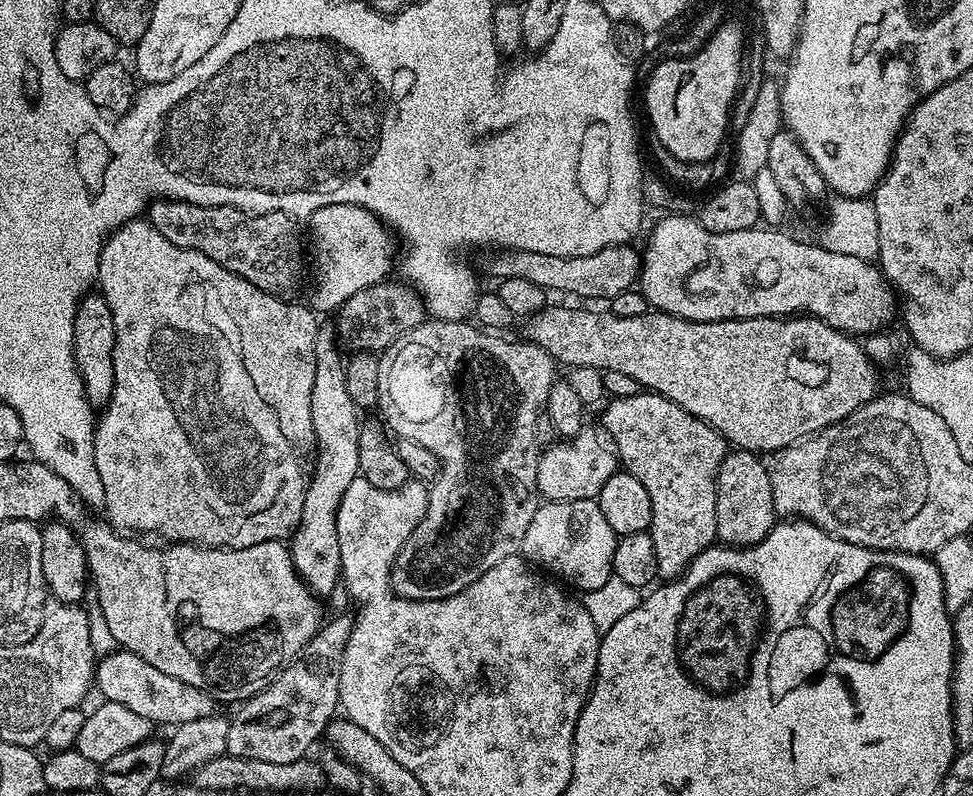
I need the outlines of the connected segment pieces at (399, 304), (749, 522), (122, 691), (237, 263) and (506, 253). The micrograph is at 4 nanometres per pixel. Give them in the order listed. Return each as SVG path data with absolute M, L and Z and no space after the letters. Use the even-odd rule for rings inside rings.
M389 278L381 280L379 284L374 286L366 286L366 290L358 290L358 294L350 297L335 313L334 323L339 343L345 349L379 354L385 348L390 347L395 340L402 338L402 334L406 334L410 330L414 330L414 326L424 323L425 319L426 309L419 292L407 282L399 284L395 278Z
M755 452L727 453L716 479L716 538L724 546L747 546L762 542L778 522L774 494L770 490L768 465Z
M113 650L107 656L99 657L94 684L98 692L100 688L104 700L122 702L122 706L142 714L142 718L150 718L156 726L194 722L194 718L213 715L218 708L217 701L206 690L198 690L198 686L190 686L187 682L178 682L178 678L170 678L170 674L162 674L162 670L150 666L150 662L142 662L138 654L123 650Z
M153 199L146 209L148 223L158 230L174 246L198 250L206 254L218 266L246 278L258 290L266 294L276 296L279 300L291 301L300 292L300 283L304 280L304 252L306 256L306 244L300 241L300 228L293 217L284 212L244 212L234 206L198 206L185 200Z
M631 243L606 246L594 254L585 256L555 256L554 254L534 254L526 250L496 250L484 260L484 268L490 275L500 280L526 278L534 286L549 293L569 292L572 296L581 296L581 301L604 300L611 302L622 290L633 287L640 275L642 256L632 249ZM552 291L552 292L551 292Z

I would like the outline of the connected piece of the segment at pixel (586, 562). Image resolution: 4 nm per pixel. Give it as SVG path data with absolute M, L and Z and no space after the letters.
M550 500L541 503L534 518L530 518L530 527L526 529L526 538L522 538L520 552L537 569L553 577L561 576L556 578L586 593L598 590L598 586L613 576L617 539L616 532L610 530L610 522L606 522L596 500Z

